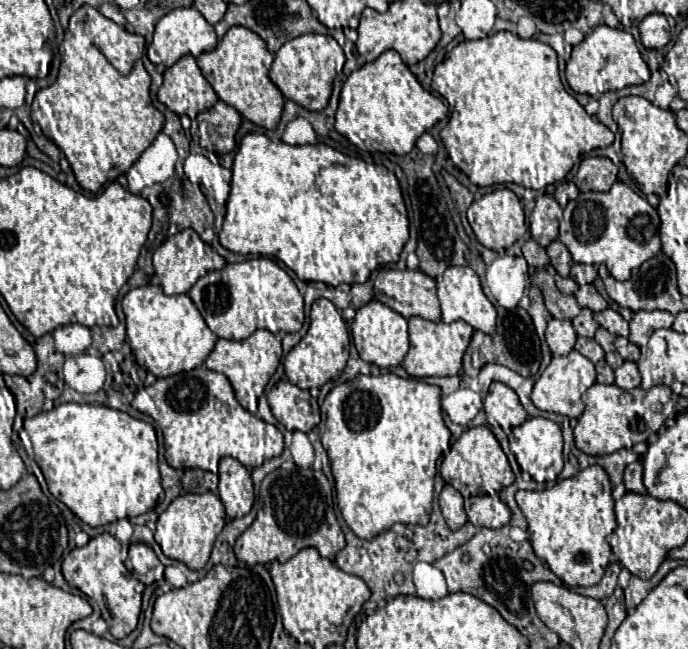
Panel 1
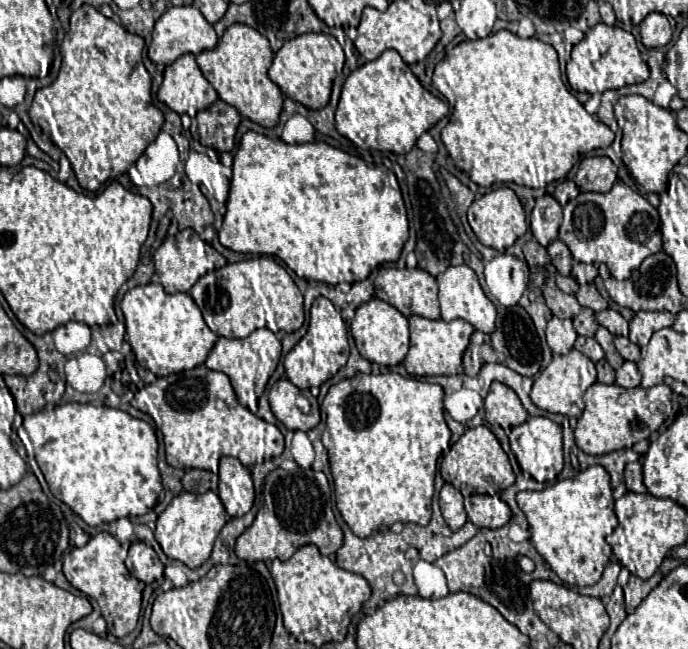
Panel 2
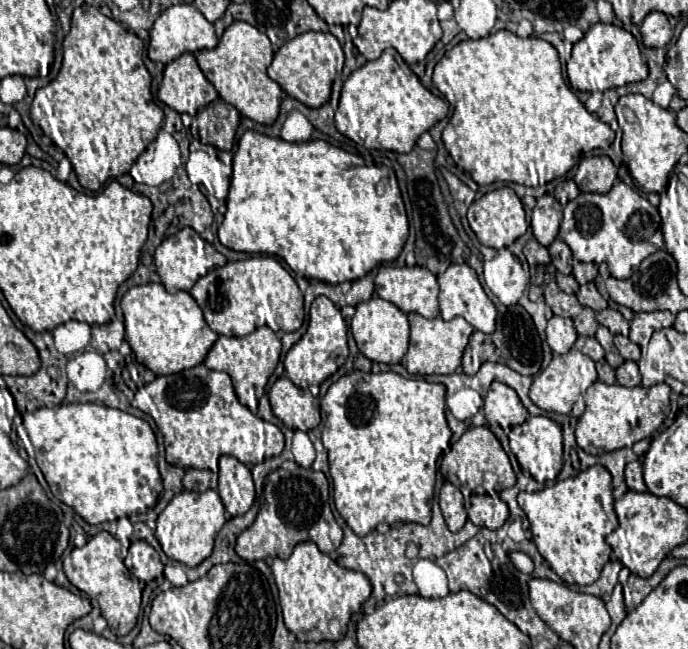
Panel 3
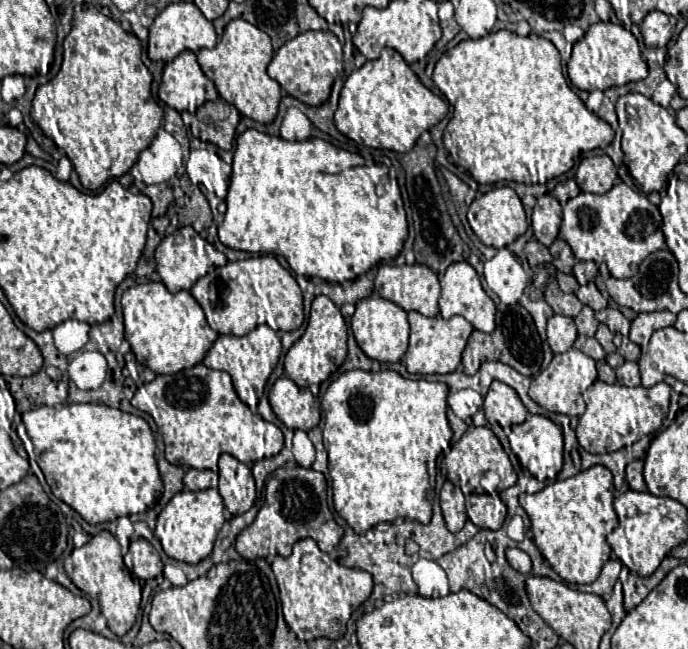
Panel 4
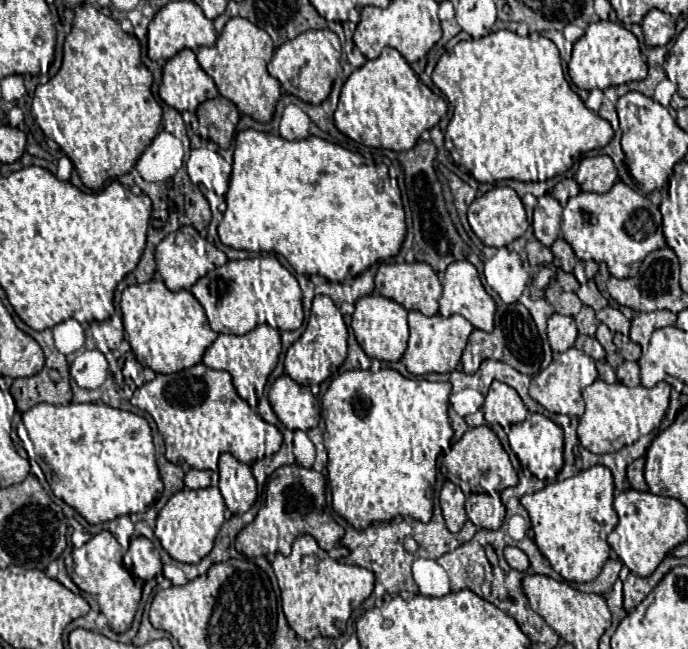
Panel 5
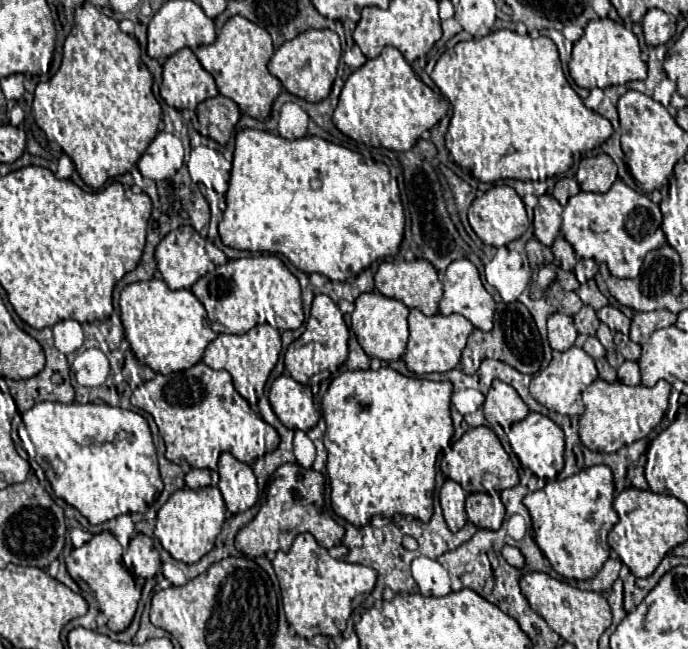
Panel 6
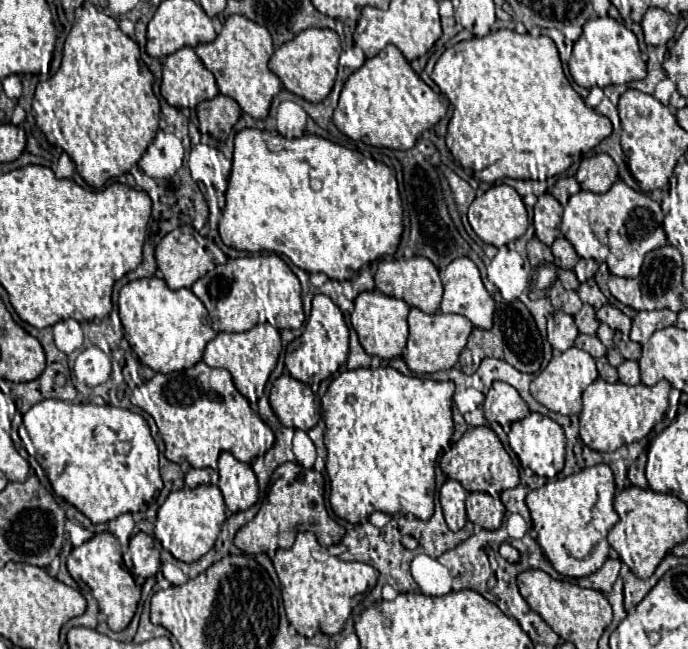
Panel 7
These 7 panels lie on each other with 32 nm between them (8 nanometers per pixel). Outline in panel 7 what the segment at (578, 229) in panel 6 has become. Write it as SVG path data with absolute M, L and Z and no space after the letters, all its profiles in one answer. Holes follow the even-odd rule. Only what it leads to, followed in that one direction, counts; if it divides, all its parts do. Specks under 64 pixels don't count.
M616 180L606 194L580 190L576 196L570 196L568 204L564 206L560 230L582 258L606 262L610 272L616 276L636 278L640 274L644 256L668 242L662 228L662 218L664 216L658 202L632 190L622 180Z

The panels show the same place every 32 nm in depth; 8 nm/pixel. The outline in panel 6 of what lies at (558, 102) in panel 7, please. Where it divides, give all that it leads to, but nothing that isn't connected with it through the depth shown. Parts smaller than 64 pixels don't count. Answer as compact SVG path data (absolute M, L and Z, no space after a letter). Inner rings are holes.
M496 30L478 40L458 42L440 56L430 78L452 104L446 148L454 162L468 168L480 182L496 182L502 178L546 180L564 174L586 152L612 136L610 120L586 108L582 98L568 84L558 48L548 36L532 38L512 30Z

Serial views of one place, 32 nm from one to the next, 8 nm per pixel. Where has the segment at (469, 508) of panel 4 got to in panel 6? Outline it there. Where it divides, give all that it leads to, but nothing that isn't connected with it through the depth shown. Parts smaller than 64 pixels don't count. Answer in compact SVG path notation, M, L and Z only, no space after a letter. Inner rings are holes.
M472 492L466 498L468 520L486 530L498 530L504 520L504 504L500 496L488 496L488 492Z

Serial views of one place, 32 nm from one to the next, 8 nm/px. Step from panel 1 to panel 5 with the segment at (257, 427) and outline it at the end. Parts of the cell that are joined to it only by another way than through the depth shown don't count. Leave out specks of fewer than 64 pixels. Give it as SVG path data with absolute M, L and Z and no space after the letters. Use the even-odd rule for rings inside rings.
M196 364L188 370L176 372L176 374L156 374L156 378L144 386L140 386L130 398L132 406L138 406L140 410L146 410L152 418L158 432L164 438L166 444L166 458L174 464L190 464L198 470L218 471L218 461L222 452L230 452L234 458L238 458L244 464L252 464L264 456L264 434L266 434L266 422L257 414L234 390L232 376L224 370L212 370L206 364Z

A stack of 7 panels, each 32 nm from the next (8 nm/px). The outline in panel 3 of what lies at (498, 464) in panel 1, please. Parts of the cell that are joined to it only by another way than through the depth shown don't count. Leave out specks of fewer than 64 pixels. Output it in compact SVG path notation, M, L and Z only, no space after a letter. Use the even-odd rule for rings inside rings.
M476 426L476 428L468 428L462 438L450 448L450 452L442 458L440 462L440 472L442 476L456 484L456 488L462 490L464 498L472 496L472 494L486 494L484 486L482 486L482 480L484 480L484 474L486 472L494 472L498 476L498 486L496 490L504 490L508 486L514 486L516 484L516 474L510 466L510 460L508 460L508 454L504 452L504 448L500 446L498 438L490 432L488 426Z

